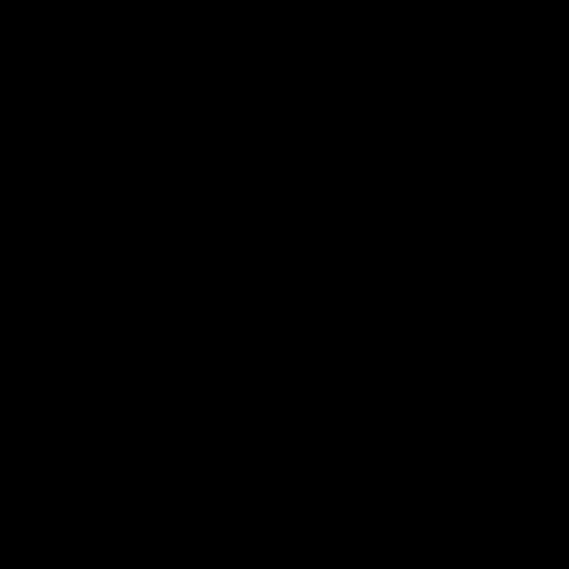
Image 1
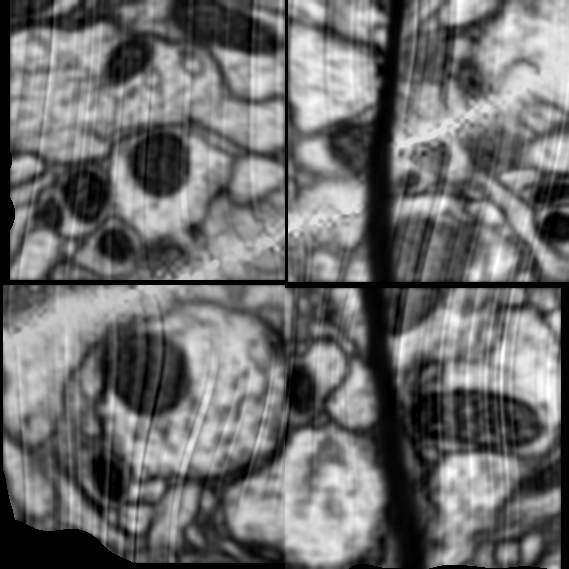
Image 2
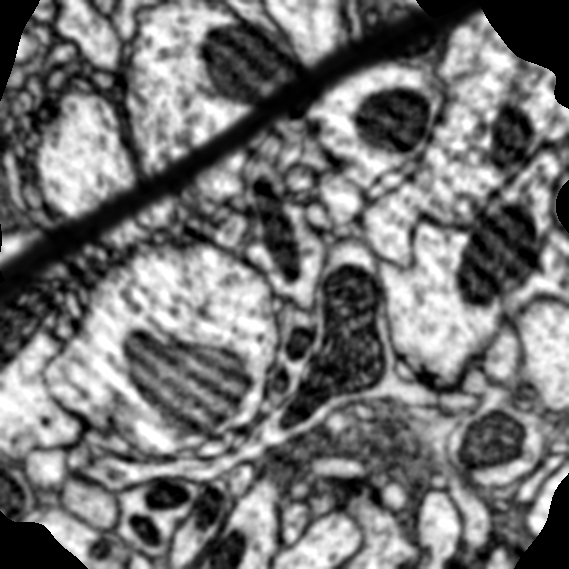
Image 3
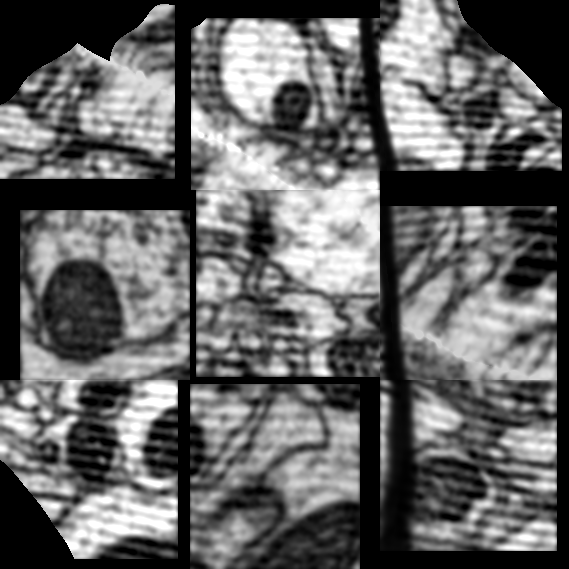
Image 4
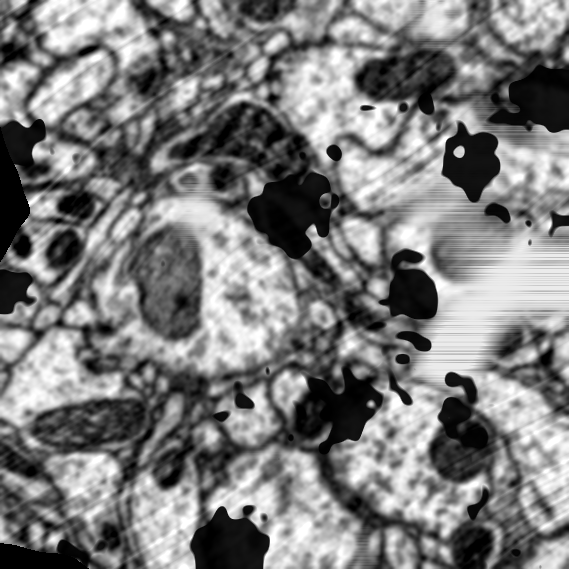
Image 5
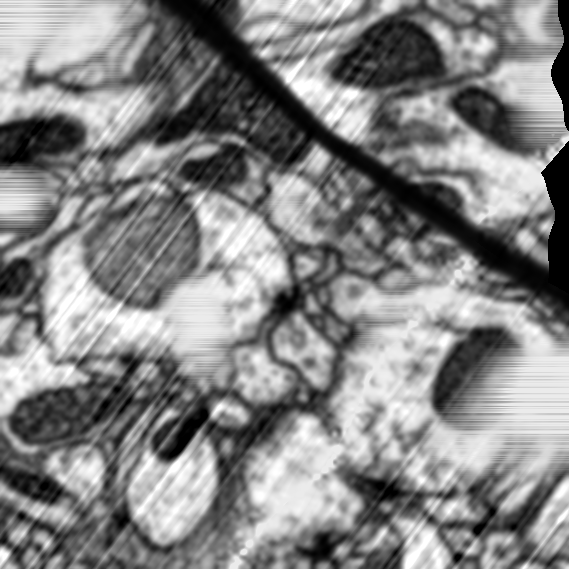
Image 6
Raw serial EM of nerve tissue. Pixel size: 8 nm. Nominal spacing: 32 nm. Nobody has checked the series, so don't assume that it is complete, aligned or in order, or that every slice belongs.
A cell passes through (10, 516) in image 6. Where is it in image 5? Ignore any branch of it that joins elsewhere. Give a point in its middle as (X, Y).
(34, 532)

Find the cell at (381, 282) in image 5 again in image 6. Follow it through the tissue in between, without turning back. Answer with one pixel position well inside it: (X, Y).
(371, 230)

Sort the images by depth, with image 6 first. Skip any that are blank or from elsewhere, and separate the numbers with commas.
6, 4, 3, 2, 5

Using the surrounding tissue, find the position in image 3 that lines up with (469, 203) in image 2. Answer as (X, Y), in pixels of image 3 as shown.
(235, 432)

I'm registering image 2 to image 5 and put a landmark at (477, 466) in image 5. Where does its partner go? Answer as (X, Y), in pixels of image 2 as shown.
(119, 388)

